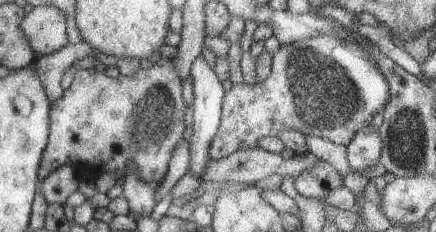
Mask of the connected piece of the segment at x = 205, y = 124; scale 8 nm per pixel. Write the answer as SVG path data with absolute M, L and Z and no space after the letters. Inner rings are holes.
M202 56L194 60L189 76L192 78L194 94L192 106L194 134L190 140L191 161L188 172L193 172L198 180L201 181L201 176L205 174L207 162L210 160L207 151L209 142L221 123L223 98L226 92L222 87L222 81L218 78L216 71Z

